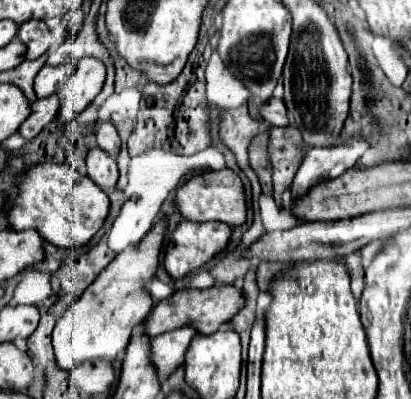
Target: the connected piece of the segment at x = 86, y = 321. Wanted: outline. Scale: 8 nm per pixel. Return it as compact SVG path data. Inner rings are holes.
M159 221L137 245L125 249L123 253L119 253L105 271L99 273L99 277L85 289L85 293L63 313L63 317L59 319L59 323L55 325L53 331L53 349L55 349L55 357L57 357L57 365L65 371L73 371L77 365L85 363L85 361L97 361L97 359L105 359L105 361L113 361L121 349L127 347L131 331L135 325L143 323L147 313L153 309L153 299L145 289L145 283L151 281L157 273L159 267L159 253L163 247L163 237L165 237L165 229L167 229L167 221Z

